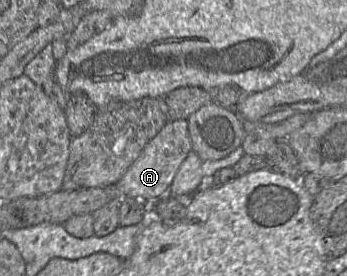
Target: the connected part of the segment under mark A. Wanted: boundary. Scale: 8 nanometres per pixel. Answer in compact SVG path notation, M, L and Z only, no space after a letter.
M187 120L168 121L160 132L145 145L138 158L115 184L117 197L139 199L148 205L164 197L168 194L180 165L191 150Z

